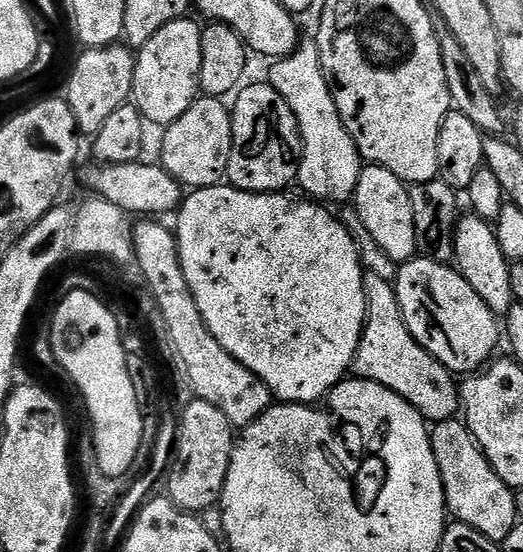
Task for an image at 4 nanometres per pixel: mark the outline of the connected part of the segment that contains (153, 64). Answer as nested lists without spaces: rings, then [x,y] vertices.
[[[189,18],[162,26],[136,53],[131,99],[149,125],[173,124],[198,99],[202,66],[202,28]]]

